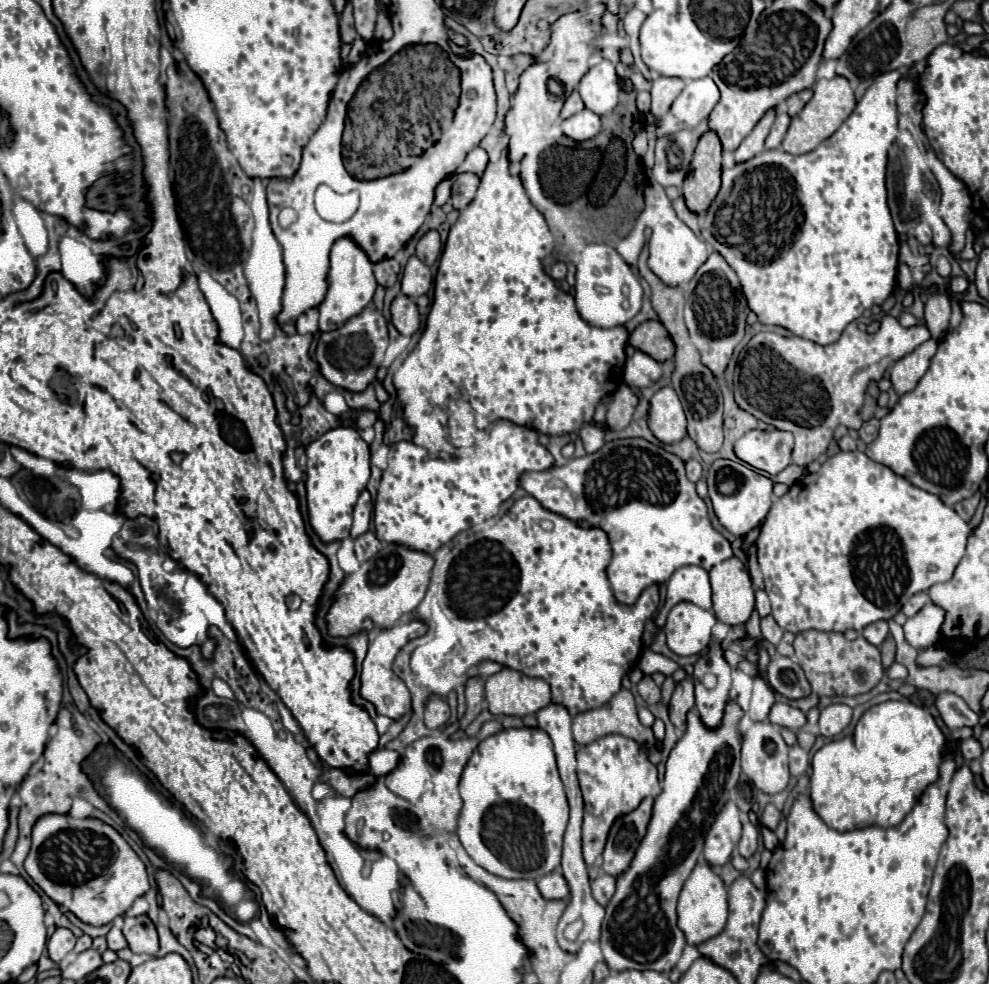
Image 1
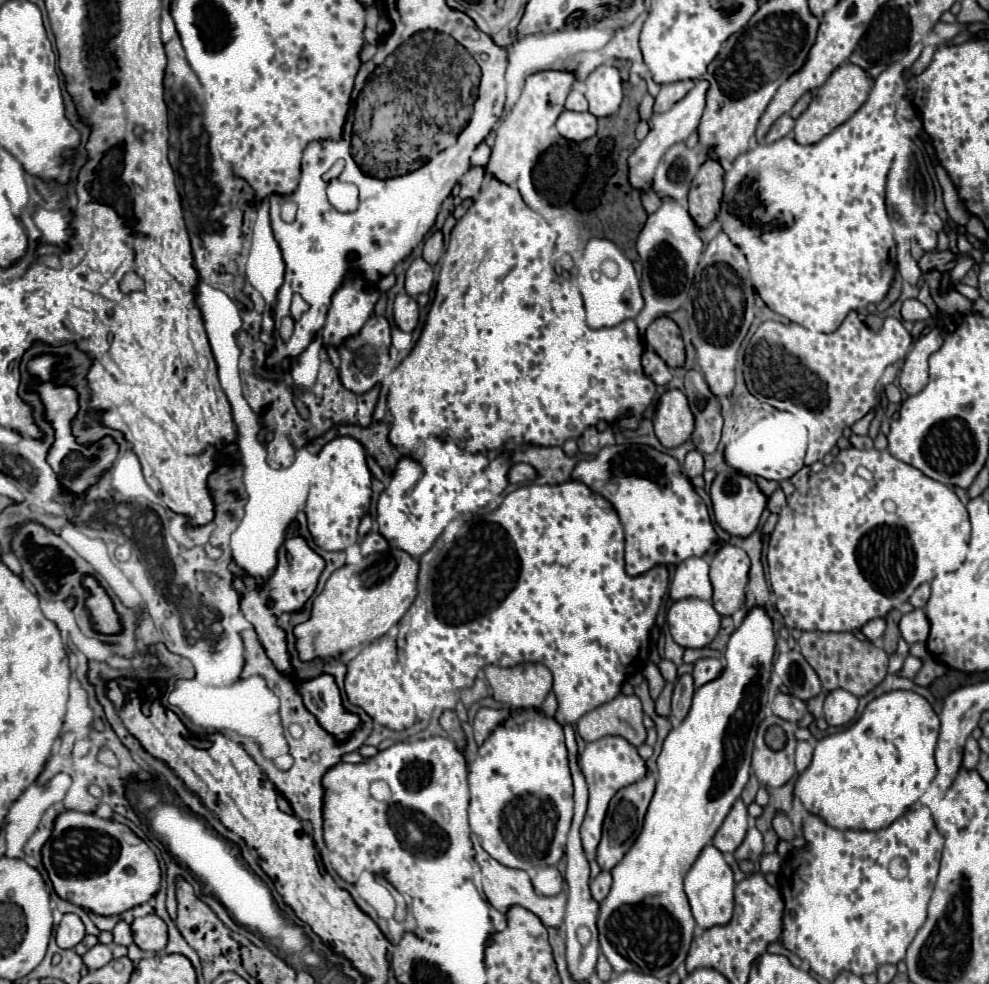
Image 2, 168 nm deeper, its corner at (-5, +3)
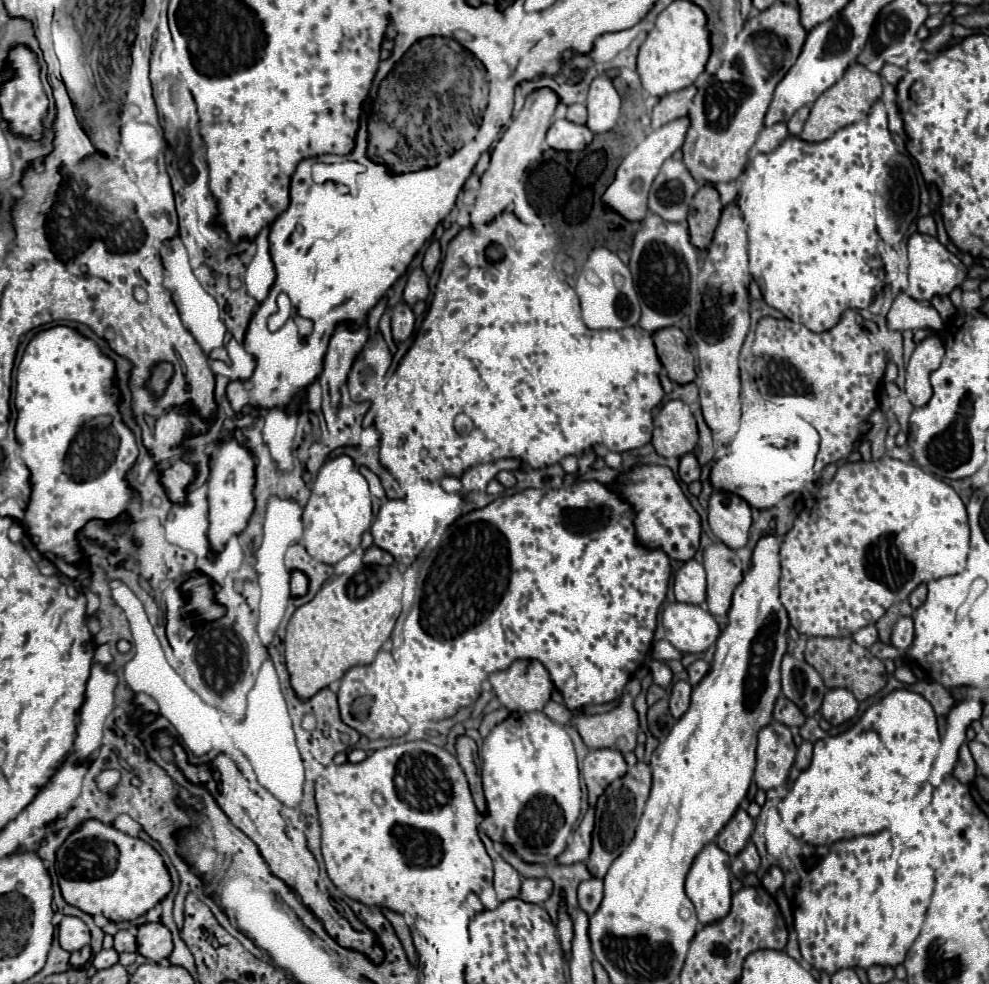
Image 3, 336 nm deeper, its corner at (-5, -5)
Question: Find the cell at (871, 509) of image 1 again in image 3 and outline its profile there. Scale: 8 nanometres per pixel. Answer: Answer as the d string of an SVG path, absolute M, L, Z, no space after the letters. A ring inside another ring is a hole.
M883 457L879 461L867 461L867 463L865 461L845 463L845 465L841 465L837 469L837 473L831 479L831 483L821 487L821 491L815 497L813 509L809 505L803 511L797 513L793 529L781 541L781 581L779 581L779 585L781 585L781 603L785 605L785 609L789 613L791 627L795 627L799 633L809 635L809 637L847 637L847 635L853 635L857 629L861 629L865 625L877 623L877 619L893 603L899 603L903 599L907 599L907 595L917 585L929 583L931 579L939 579L939 577L961 573L965 569L967 553L969 553L967 509L965 509L965 503L961 501L961 497L955 493L955 489L951 485L947 485L945 481L925 473L915 463L905 463L905 461L891 459L891 457Z

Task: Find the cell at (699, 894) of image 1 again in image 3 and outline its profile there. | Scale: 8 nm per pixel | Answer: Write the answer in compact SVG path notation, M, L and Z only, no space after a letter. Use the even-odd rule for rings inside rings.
M709 843L695 857L695 861L693 861L693 865L687 873L685 891L687 891L687 897L693 901L693 905L697 909L697 917L703 925L719 921L721 917L725 917L725 913L729 913L729 905L731 905L731 869L729 869L729 861L731 861L731 857L725 851L721 851L715 843Z

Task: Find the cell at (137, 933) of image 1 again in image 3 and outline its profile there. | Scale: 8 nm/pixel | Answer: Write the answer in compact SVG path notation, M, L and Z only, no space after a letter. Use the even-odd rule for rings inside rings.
M145 923L137 931L137 953L159 963L173 951L171 931L163 923Z

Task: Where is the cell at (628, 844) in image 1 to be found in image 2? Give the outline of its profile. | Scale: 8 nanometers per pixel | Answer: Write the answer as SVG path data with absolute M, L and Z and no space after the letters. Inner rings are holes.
M649 773L643 781L639 781L637 785L629 785L629 789L621 789L613 797L613 801L611 801L611 807L613 809L609 809L609 813L605 817L603 839L601 839L599 849L597 849L597 863L599 863L601 869L611 871L623 859L623 855L629 851L629 847L635 843L635 839L639 837L639 833L643 829L643 819L645 819L647 807L651 803L653 791L655 791L655 779Z

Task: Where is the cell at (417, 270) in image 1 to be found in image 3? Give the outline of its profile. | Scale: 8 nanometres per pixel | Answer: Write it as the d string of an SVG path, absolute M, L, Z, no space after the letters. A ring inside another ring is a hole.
M413 269L409 273L407 285L405 285L405 293L403 299L409 307L413 307L417 301L425 299L429 295L429 287L427 287L427 275L423 273L423 269Z

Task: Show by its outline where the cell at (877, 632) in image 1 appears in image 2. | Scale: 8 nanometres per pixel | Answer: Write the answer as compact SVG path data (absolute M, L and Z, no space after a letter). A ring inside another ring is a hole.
M873 619L873 621L865 623L863 629L861 629L861 633L869 641L879 641L883 637L883 633L885 633L885 619Z

